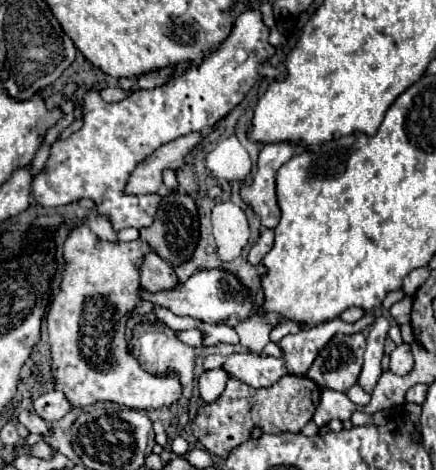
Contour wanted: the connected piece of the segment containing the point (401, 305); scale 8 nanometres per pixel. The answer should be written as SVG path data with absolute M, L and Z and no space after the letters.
M405 297L403 301L399 301L399 303L395 303L391 309L389 309L389 313L391 313L391 317L395 319L395 323L397 325L403 325L403 323L409 323L409 313L411 313L411 297Z

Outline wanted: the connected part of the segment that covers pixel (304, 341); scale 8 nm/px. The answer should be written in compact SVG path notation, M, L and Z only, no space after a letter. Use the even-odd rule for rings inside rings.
M365 313L357 323L345 323L339 317L325 321L315 327L305 327L295 335L285 335L277 345L283 351L287 371L291 375L307 375L309 365L315 361L317 353L327 345L335 333L359 333L375 321L373 315Z

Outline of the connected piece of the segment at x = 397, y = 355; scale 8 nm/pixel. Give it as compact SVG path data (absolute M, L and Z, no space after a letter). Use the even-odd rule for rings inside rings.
M401 343L393 353L391 353L391 363L389 369L395 375L407 375L413 369L413 353L409 343Z

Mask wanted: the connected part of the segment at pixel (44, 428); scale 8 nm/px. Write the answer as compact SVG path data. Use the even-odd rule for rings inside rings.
M21 411L19 413L19 423L23 423L29 429L29 433L35 433L35 435L41 435L41 437L51 433L51 425L31 411Z

